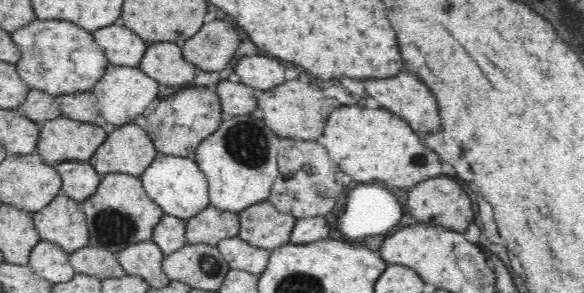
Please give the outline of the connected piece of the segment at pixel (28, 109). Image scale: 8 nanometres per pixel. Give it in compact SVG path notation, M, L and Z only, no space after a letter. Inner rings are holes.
M30 89L27 92L25 102L17 108L19 114L31 119L40 125L47 120L61 116L60 106L57 99L42 90Z

